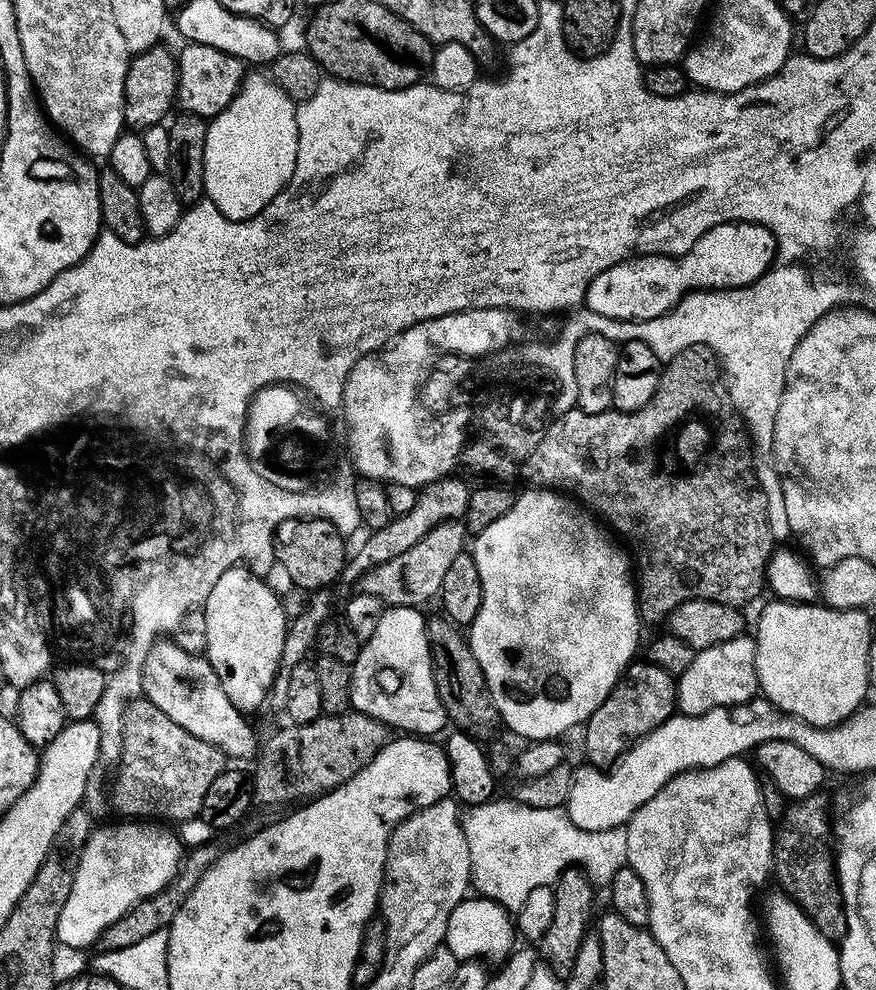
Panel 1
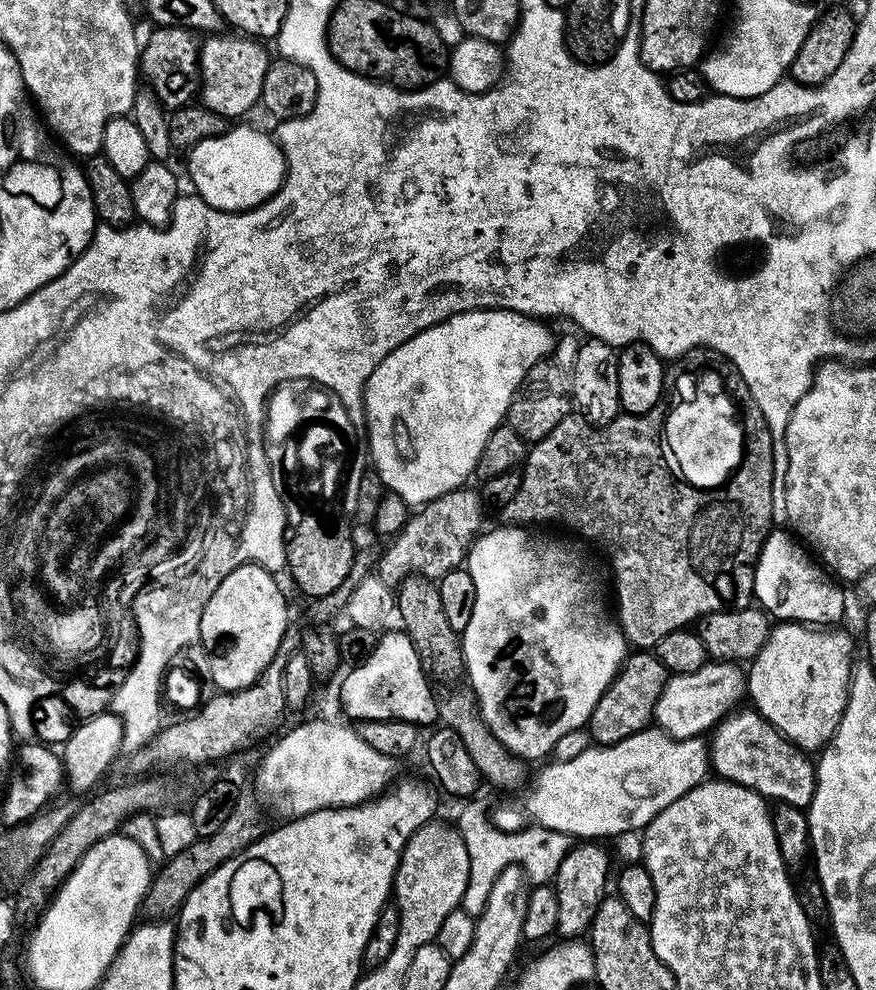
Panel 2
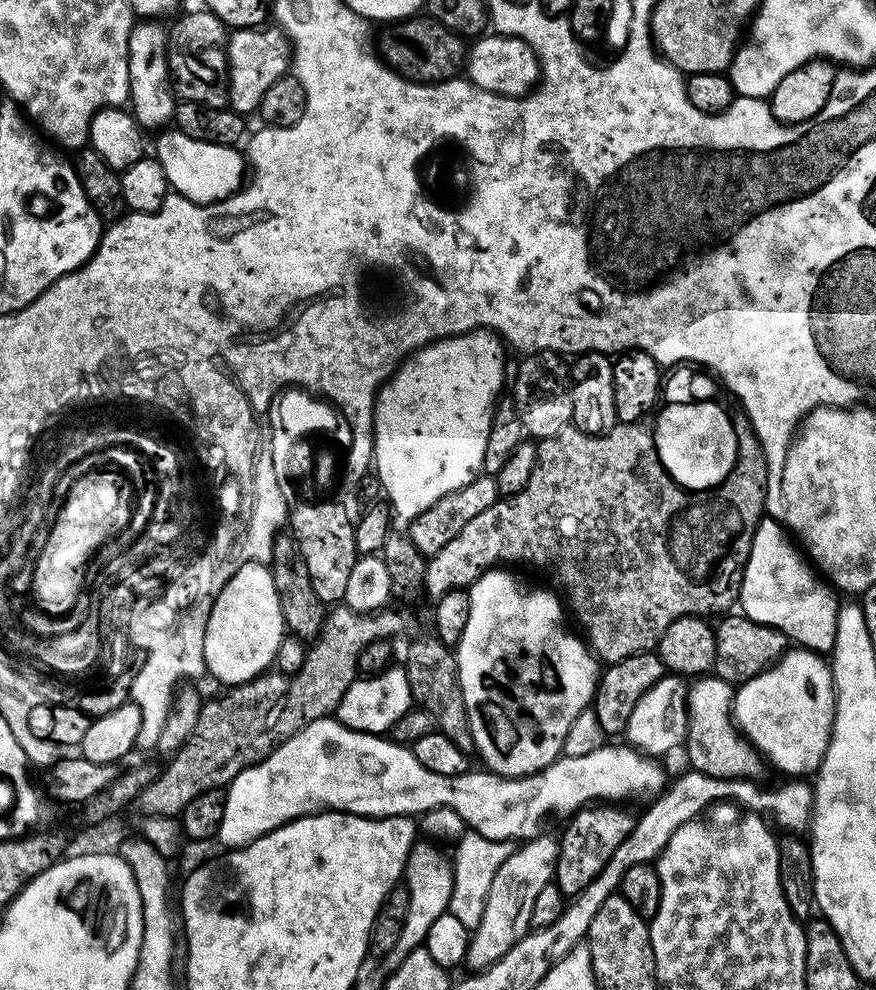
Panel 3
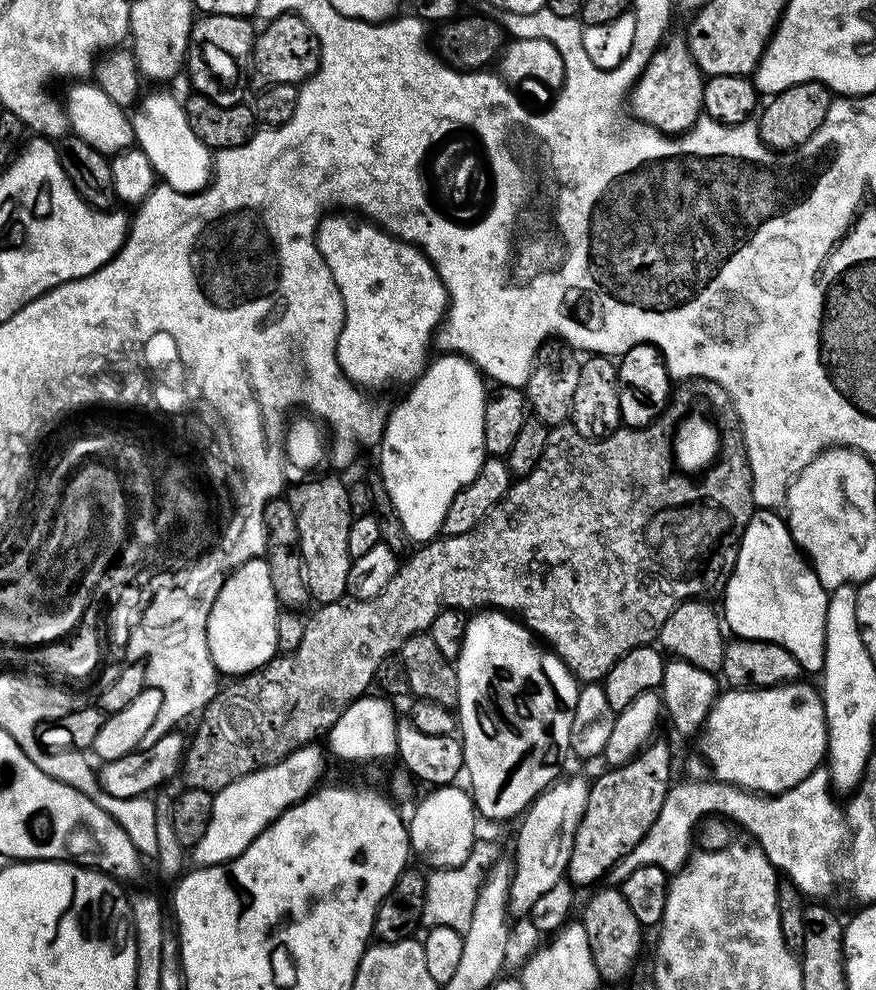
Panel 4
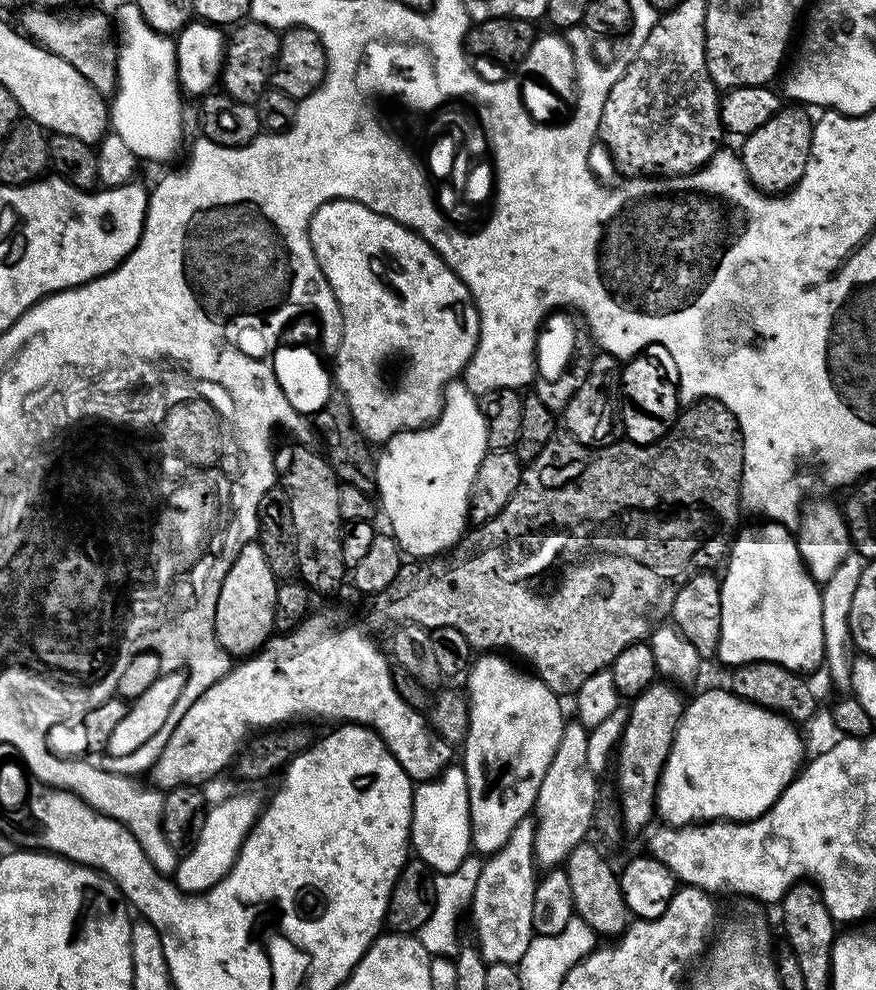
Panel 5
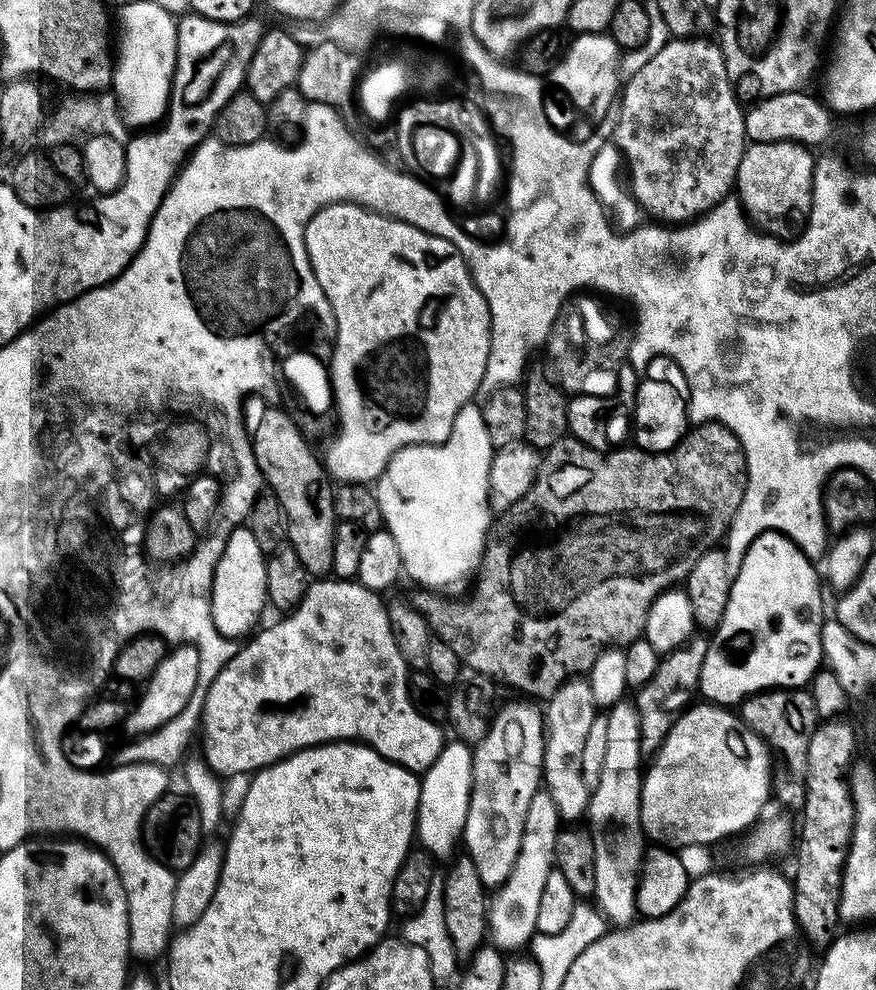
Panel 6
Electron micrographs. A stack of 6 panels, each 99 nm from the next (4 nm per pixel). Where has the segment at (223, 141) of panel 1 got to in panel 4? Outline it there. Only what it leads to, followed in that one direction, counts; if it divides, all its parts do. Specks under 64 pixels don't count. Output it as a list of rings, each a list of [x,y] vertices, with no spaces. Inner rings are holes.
[[[154,92],[146,96],[147,94],[139,101],[132,116],[132,129],[136,135],[135,143],[149,160],[152,171],[163,183],[176,189],[207,188],[212,179],[214,156],[200,141],[198,134],[190,130],[188,115],[184,113],[181,101],[179,99],[176,101],[166,92]]]

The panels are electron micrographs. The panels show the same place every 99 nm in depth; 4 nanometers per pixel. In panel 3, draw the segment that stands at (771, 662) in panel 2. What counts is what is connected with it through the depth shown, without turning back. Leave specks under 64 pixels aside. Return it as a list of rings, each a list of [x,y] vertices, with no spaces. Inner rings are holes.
[[[799,646],[789,647],[765,672],[739,685],[732,697],[732,715],[736,727],[755,745],[756,751],[766,758],[771,767],[773,764],[788,778],[804,778],[807,772],[812,774],[819,769],[830,746],[835,713],[836,687],[832,681],[831,663],[821,653]]]

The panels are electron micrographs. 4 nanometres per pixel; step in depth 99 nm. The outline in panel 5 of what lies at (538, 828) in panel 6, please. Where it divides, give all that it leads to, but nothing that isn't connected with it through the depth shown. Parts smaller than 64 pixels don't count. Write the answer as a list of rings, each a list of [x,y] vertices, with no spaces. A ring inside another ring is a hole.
[[[529,818],[518,822],[502,846],[484,860],[482,874],[478,874],[478,886],[474,886],[474,898],[470,920],[476,924],[477,948],[485,963],[519,963],[532,942],[534,922],[534,890],[538,879],[538,865],[534,854],[536,821]]]

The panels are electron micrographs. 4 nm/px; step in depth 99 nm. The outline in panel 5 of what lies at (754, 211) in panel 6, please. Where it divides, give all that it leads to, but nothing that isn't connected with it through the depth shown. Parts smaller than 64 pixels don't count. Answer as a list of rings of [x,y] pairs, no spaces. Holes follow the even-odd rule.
[[[784,106],[775,112],[765,124],[743,137],[744,145],[738,148],[740,161],[753,184],[762,192],[783,194],[799,182],[812,145],[813,121],[808,121],[805,109],[800,106]]]

